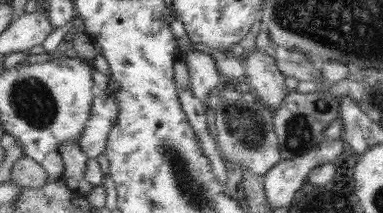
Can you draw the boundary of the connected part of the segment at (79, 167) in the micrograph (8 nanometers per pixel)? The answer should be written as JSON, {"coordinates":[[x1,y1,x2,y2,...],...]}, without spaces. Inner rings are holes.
{"coordinates":[[70,139,62,142,60,155,65,163,65,173,61,175,61,181,65,181,70,189,80,195,90,194,94,186,84,179,84,169,90,158,82,151,79,140]]}

